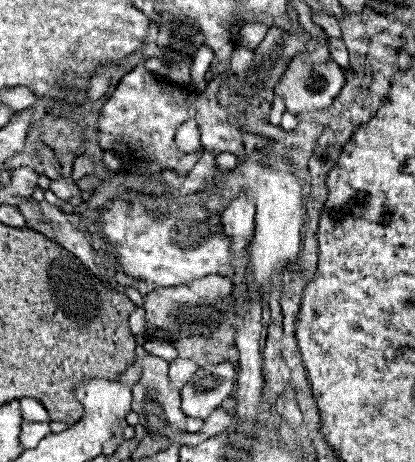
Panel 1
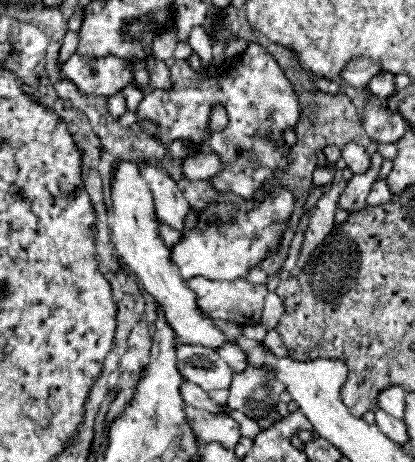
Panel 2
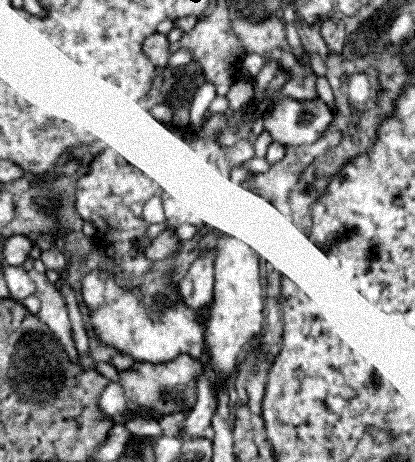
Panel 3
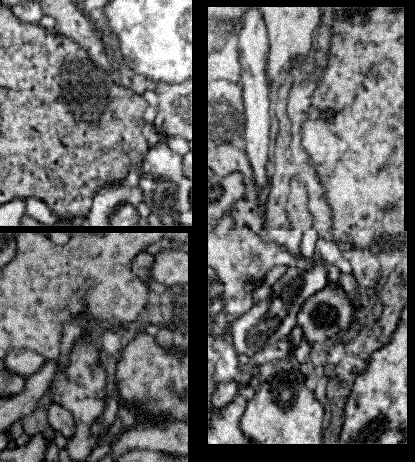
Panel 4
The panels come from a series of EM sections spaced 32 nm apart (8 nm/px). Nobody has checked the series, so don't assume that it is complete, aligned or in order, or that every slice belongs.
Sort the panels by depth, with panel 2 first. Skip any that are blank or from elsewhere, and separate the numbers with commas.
2, 3, 1, 4

